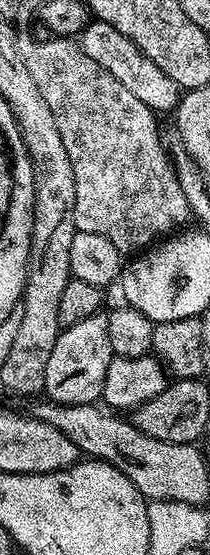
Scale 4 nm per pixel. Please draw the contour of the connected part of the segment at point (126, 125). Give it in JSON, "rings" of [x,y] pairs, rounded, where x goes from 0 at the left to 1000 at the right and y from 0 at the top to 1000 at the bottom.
{"rings":[[[110,54],[81,56],[76,61],[86,97],[105,97],[114,108],[138,112],[167,112],[167,108],[324,108],[324,132],[286,144],[290,166],[267,168],[233,164],[219,171],[219,186],[229,186],[238,200],[257,205],[257,220],[276,225],[276,241],[295,241],[295,256],[314,261],[314,277],[333,277],[333,299],[352,299],[352,335],[362,337],[362,355],[352,357],[352,402],[362,404],[362,416],[424,418],[429,422],[486,422],[505,429],[524,429],[524,436],[543,436],[543,443],[562,443],[562,450],[576,458],[662,456],[671,450],[700,449],[710,443],[748,438],[767,429],[795,427],[843,407],[890,405],[876,402],[905,396],[886,350],[867,342],[867,335],[838,319],[824,290],[814,286],[795,288],[795,285],[781,283],[781,267],[762,261],[757,241],[743,240],[748,204],[729,202],[714,191],[695,191],[695,184],[657,184],[657,177],[638,177],[638,169],[619,169],[619,162],[600,162],[600,155],[581,155],[581,148],[562,148],[562,141],[543,141],[543,133],[486,126],[486,119],[467,119],[467,112],[448,112],[448,105],[410,105],[400,101],[400,92],[386,90],[376,77],[367,77],[357,70],[224,70],[229,72],[167,72],[143,59],[110,58]]]}

